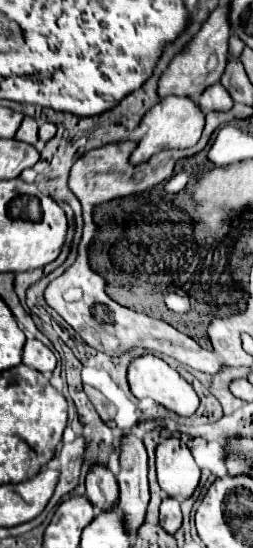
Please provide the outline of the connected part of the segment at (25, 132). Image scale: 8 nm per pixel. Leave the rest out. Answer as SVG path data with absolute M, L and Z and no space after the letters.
M26 117L26 119L22 121L22 127L20 127L18 133L16 133L16 139L34 145L34 143L38 141L38 123L36 123L36 119Z

